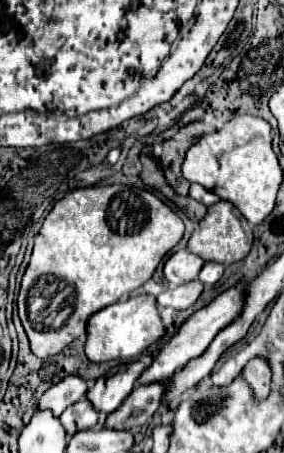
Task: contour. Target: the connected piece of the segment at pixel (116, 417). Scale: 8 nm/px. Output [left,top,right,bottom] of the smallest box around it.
[106,381,166,431]

